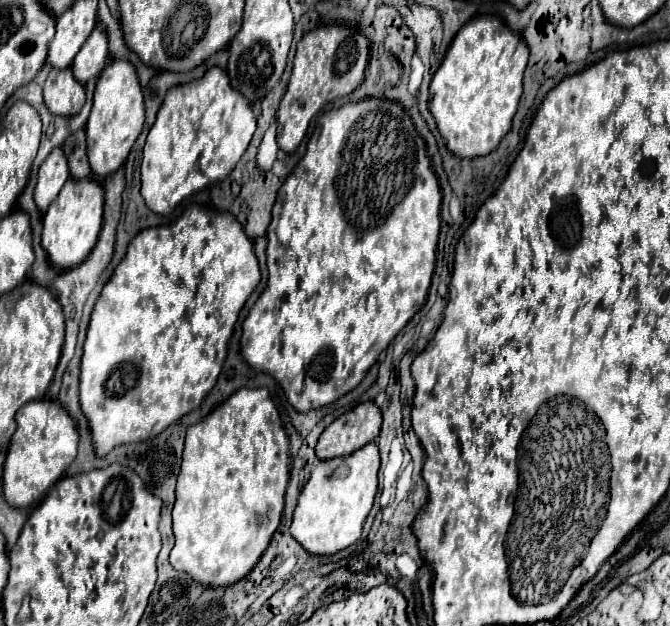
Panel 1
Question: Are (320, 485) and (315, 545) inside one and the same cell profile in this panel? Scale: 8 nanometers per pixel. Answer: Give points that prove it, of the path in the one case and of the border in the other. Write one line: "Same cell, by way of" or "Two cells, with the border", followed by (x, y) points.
Same cell, by way of (322, 515)

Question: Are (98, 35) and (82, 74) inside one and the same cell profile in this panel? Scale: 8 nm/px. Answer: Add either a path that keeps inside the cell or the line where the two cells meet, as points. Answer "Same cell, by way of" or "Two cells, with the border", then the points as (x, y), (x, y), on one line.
Same cell, by way of (91, 71)

